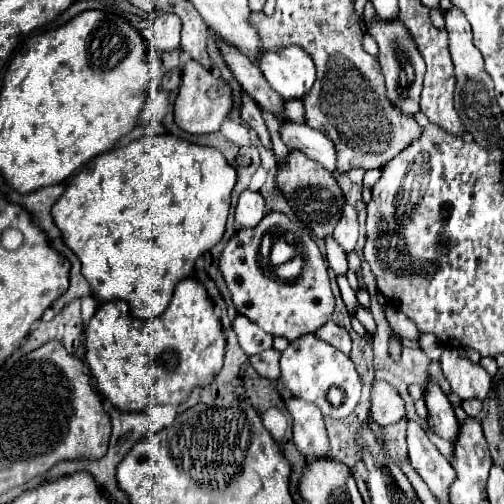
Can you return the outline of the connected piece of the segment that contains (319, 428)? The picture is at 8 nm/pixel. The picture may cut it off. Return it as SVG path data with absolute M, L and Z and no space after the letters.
M286 396L286 408L290 410L292 418L294 418L294 444L300 450L300 454L306 460L320 460L320 458L330 458L330 442L328 442L328 434L324 428L324 420L320 410L304 400Z

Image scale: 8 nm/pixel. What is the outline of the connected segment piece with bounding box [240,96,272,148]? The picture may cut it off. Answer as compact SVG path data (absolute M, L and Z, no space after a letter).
M244 96L244 98L242 98L240 112L242 112L242 120L258 134L260 142L264 144L264 148L270 148L272 142L270 142L270 134L268 134L268 128L266 128L266 122L264 122L264 118L262 118L260 108L256 106L256 102L254 102L250 96Z

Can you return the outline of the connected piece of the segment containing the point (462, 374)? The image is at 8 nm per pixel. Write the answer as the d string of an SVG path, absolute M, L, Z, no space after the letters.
M444 350L440 356L440 366L452 392L460 396L460 400L486 398L492 378L480 364L472 364L468 358L460 356L458 350Z

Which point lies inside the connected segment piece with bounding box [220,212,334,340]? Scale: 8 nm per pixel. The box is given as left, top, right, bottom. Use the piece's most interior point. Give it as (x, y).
(290, 309)

